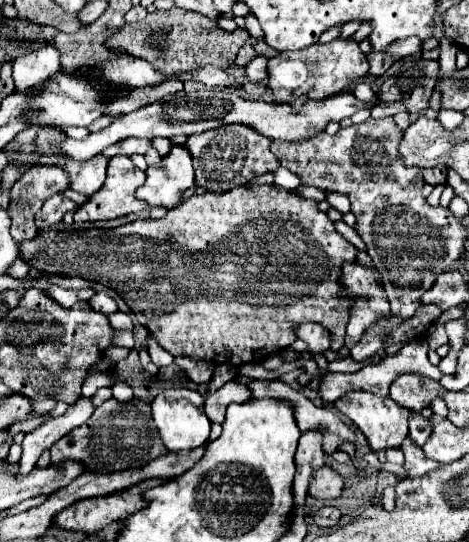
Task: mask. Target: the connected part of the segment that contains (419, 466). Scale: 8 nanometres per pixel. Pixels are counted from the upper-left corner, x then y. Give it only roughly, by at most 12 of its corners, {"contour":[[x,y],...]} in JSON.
{"contour":[[408,436],[402,442],[406,476],[396,482],[424,476],[438,468]]}

